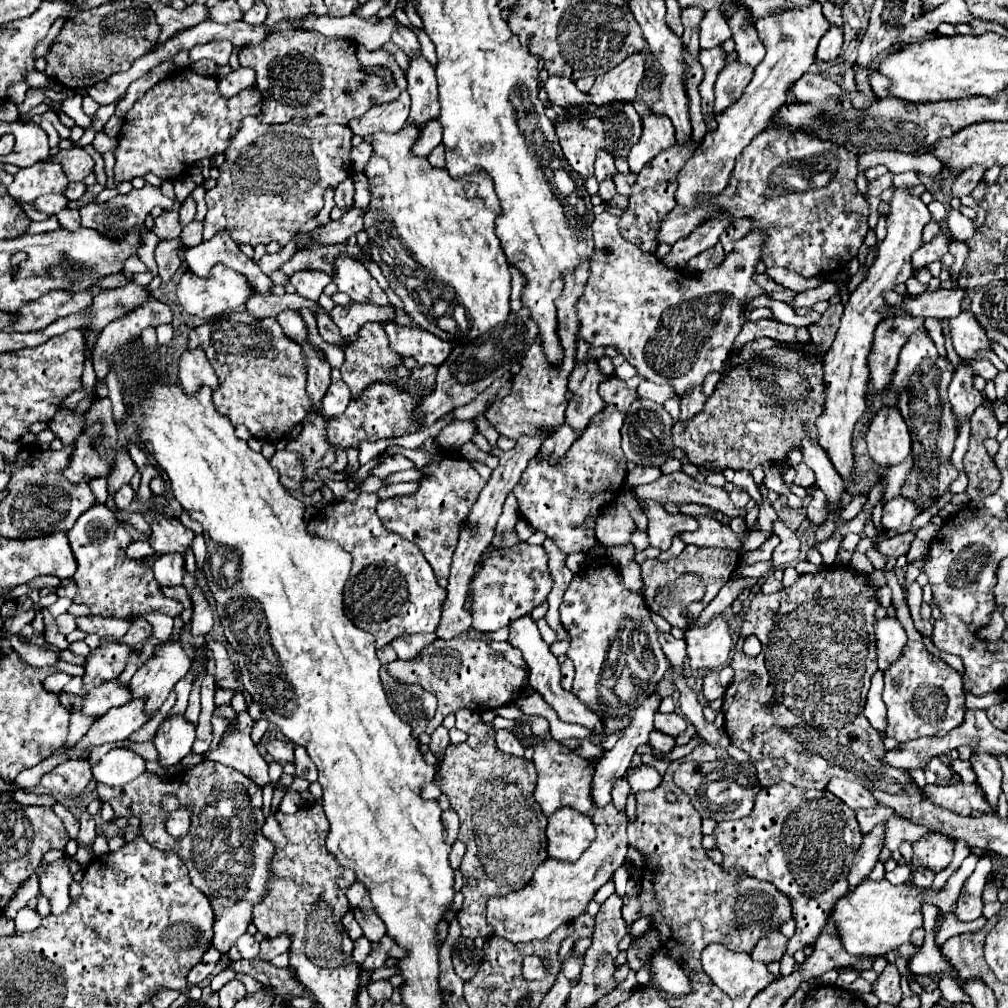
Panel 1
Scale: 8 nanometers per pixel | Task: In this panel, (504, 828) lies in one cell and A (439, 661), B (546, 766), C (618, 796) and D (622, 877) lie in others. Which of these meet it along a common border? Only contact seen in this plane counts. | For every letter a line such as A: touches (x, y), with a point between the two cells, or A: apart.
A: touches (469, 709)
B: touches (534, 789)
C: apart
D: apart

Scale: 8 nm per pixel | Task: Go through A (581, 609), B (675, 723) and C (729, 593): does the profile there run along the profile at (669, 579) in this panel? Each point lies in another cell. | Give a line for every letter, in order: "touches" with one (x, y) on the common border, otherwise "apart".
A: touches (645, 603)
B: apart
C: touches (712, 599)

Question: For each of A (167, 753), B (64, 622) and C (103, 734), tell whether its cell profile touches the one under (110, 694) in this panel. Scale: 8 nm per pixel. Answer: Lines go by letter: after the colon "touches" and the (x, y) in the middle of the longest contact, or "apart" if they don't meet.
A: apart
B: apart
C: touches (114, 707)

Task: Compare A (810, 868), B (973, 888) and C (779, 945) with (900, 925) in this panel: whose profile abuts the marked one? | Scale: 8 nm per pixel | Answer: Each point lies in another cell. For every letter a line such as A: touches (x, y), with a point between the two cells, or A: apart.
A: touches (833, 906)
B: touches (958, 897)
C: apart

